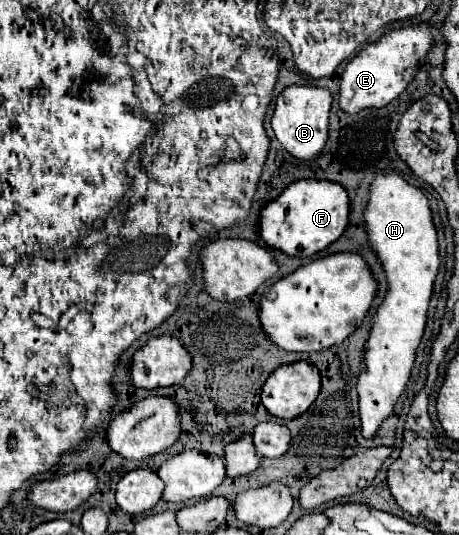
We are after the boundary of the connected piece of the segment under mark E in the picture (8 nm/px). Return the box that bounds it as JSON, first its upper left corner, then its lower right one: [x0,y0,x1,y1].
[339,24,431,114]

